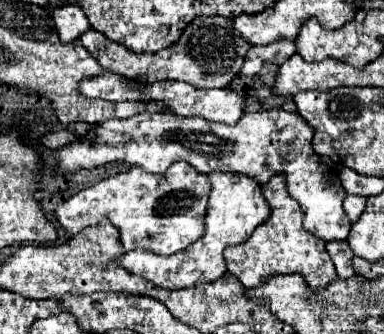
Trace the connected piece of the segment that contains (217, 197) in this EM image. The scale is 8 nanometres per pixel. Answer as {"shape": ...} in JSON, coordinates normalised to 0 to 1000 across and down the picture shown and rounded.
{"shape":[[[557,512],[542,524],[542,536],[552,548],[552,572],[542,596],[531,710],[521,710],[510,728],[500,728],[479,751],[453,757],[443,769],[411,769],[396,751],[349,746],[318,763],[307,787],[339,817],[385,835],[406,859],[422,859],[422,865],[479,865],[479,859],[505,859],[531,835],[578,829],[589,817],[589,787],[578,769],[583,746],[599,734],[635,728],[656,704],[656,692],[703,650],[703,614],[682,584],[677,548],[667,548],[646,524]]]}

